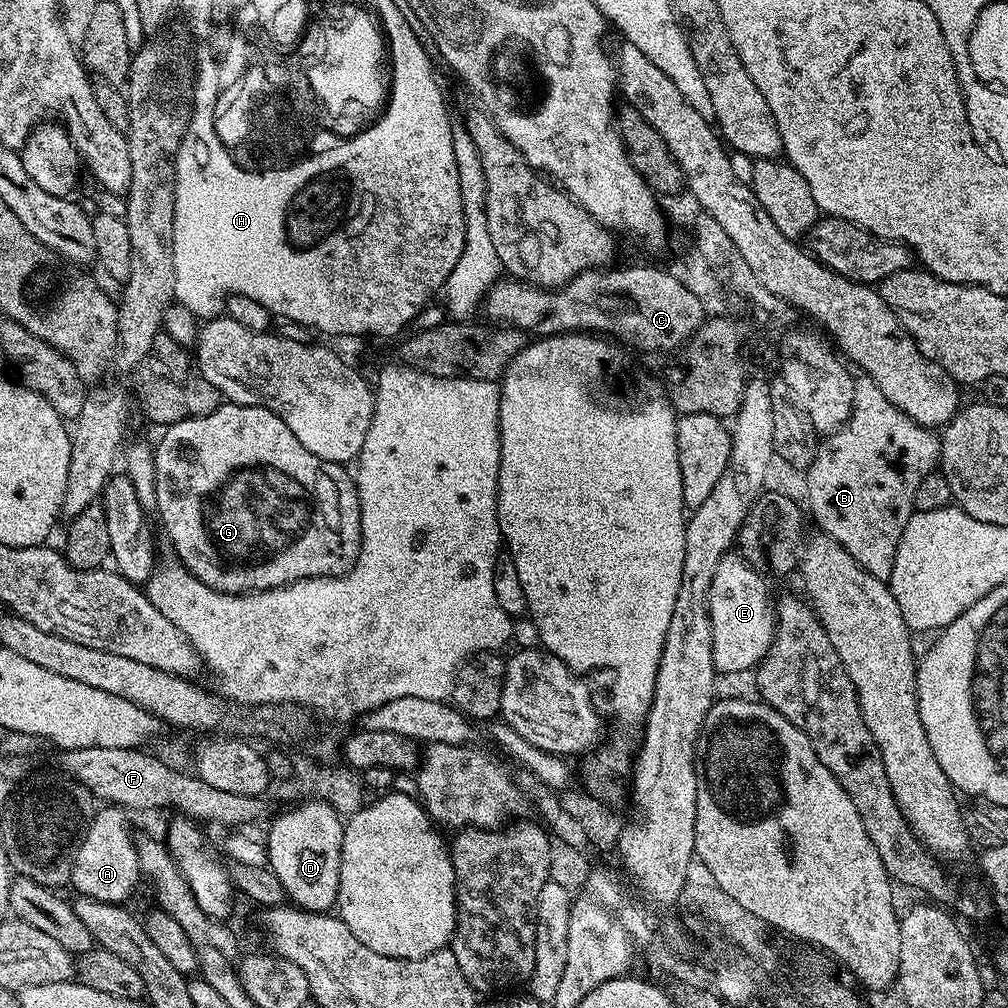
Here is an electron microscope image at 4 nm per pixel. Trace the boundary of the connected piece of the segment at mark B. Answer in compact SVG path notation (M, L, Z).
M861 375L854 383L852 413L845 424L829 432L816 445L814 462L806 470L808 476L807 511L816 519L823 535L834 538L874 578L887 582L890 570L894 570L894 554L898 550L898 538L906 530L906 522L914 511L914 494L918 482L926 474L937 471L940 462L940 436L931 428L914 422L890 398L878 390L870 377Z

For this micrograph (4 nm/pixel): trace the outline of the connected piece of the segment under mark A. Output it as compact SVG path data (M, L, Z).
M104 806L91 817L88 822L88 833L84 835L84 841L78 846L78 854L74 858L72 867L71 887L76 887L76 892L81 896L88 896L98 902L123 905L132 896L136 883L142 880L138 858L134 847L133 837L128 837L129 813L122 807Z

